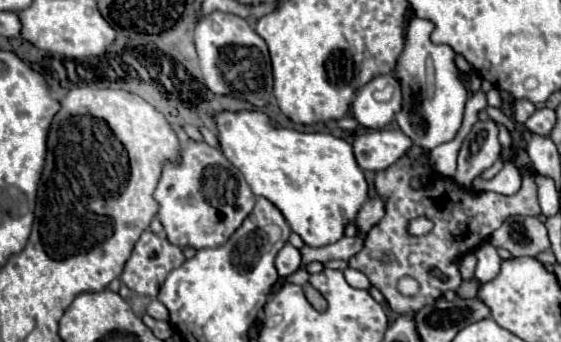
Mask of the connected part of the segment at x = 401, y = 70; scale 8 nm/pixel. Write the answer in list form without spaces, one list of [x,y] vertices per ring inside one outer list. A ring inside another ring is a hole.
[[[412,16],[404,34],[404,48],[396,60],[392,76],[402,88],[402,110],[396,112],[400,130],[416,144],[432,150],[444,142],[450,142],[462,126],[464,106],[468,90],[464,88],[458,68],[454,64],[456,52],[446,44],[432,44],[430,32],[434,24],[430,20]]]

